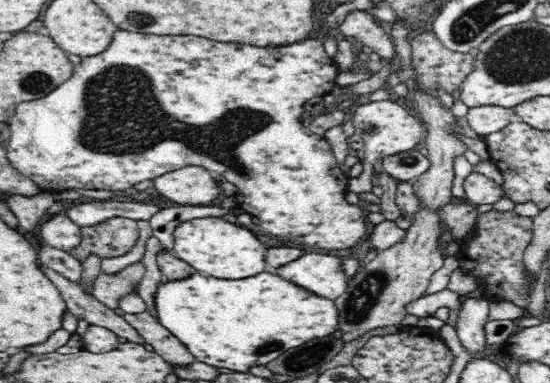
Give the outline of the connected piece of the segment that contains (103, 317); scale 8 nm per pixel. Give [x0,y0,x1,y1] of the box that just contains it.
[40,265,143,344]

